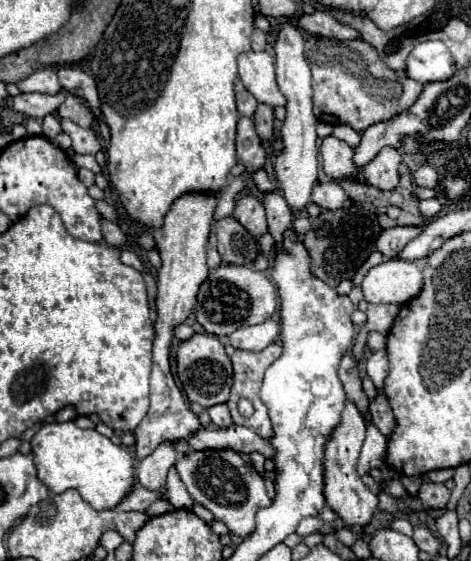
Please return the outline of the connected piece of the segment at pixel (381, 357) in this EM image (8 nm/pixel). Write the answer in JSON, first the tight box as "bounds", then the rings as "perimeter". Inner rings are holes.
{"bounds":[366,350,388,388],"perimeter":[[[386,350],[372,352],[372,356],[366,362],[366,370],[368,370],[368,376],[372,378],[374,386],[376,388],[382,388],[382,382],[384,382],[386,372],[388,372],[388,356],[386,356]]]}

